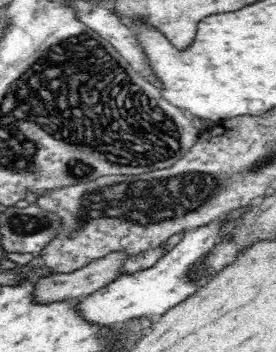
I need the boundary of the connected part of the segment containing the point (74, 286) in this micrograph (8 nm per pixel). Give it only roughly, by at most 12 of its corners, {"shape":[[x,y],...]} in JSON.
{"shape":[[123,252],[38,277],[39,304],[76,304],[116,279]]}

